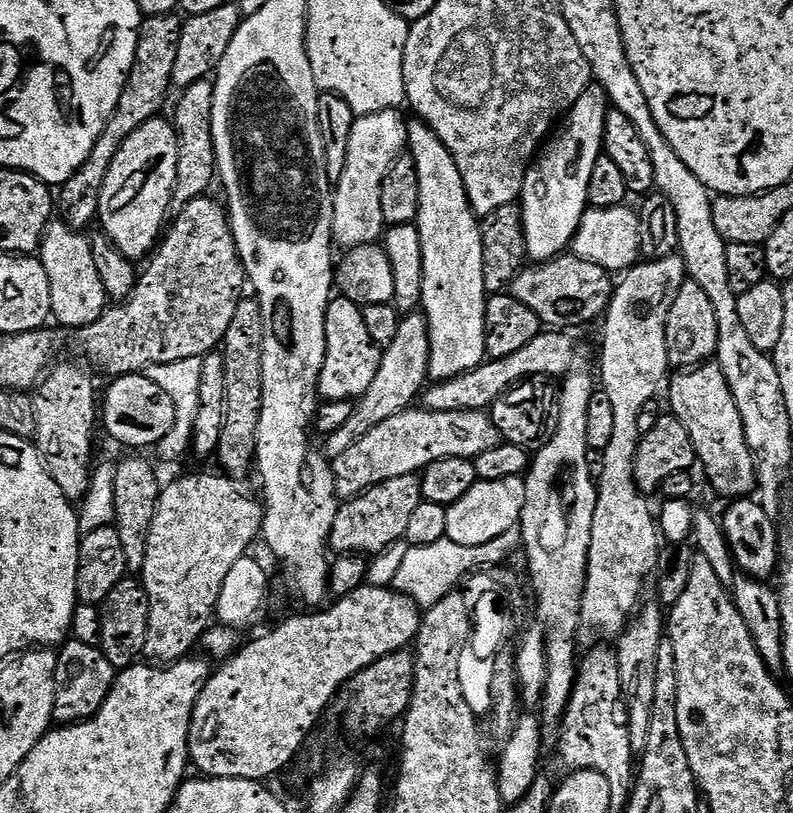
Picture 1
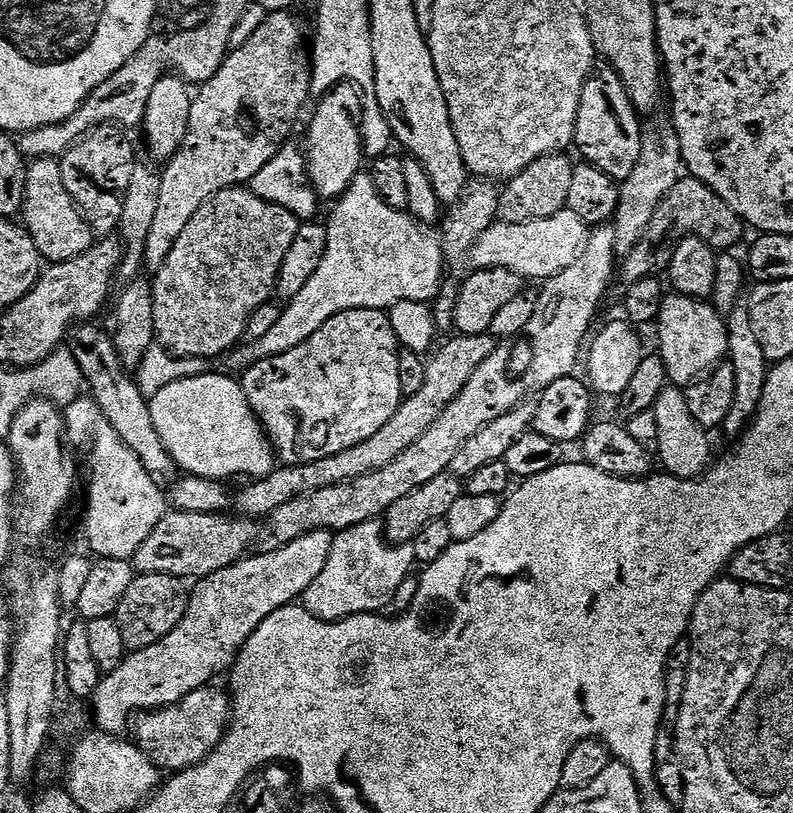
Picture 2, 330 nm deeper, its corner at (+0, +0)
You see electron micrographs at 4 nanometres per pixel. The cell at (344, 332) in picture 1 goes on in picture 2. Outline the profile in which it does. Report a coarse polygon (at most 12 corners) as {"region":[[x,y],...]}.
{"region":[[389,313],[331,316],[242,376],[279,463],[366,442],[405,399]]}

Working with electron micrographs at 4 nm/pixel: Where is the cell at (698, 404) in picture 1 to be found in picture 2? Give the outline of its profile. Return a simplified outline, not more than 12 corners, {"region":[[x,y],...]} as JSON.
{"region":[[665,295],[654,331],[681,390],[728,355],[708,300]]}

